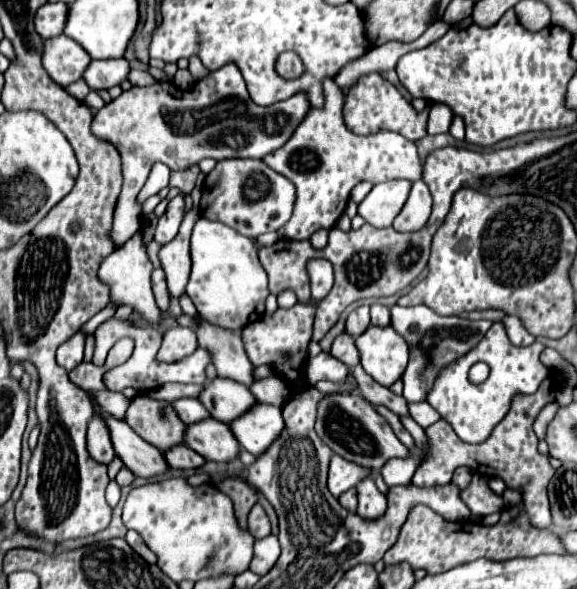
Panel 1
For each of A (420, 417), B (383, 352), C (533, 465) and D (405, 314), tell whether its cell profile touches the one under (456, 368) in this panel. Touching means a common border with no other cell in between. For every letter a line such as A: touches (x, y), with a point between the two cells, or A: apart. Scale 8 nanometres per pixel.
A: touches (434, 408)
B: apart
C: touches (499, 421)
D: touches (456, 359)

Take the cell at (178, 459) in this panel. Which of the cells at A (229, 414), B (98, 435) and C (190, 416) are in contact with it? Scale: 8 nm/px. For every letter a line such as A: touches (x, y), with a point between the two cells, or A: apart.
A: apart
B: apart
C: apart

